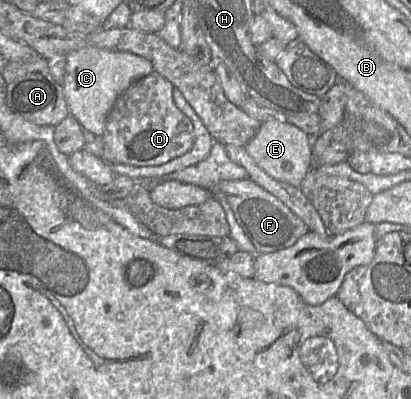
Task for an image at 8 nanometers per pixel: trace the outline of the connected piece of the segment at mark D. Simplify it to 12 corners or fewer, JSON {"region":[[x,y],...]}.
{"region":[[156,72],[115,101],[109,164],[156,166],[187,153],[191,120]]}

